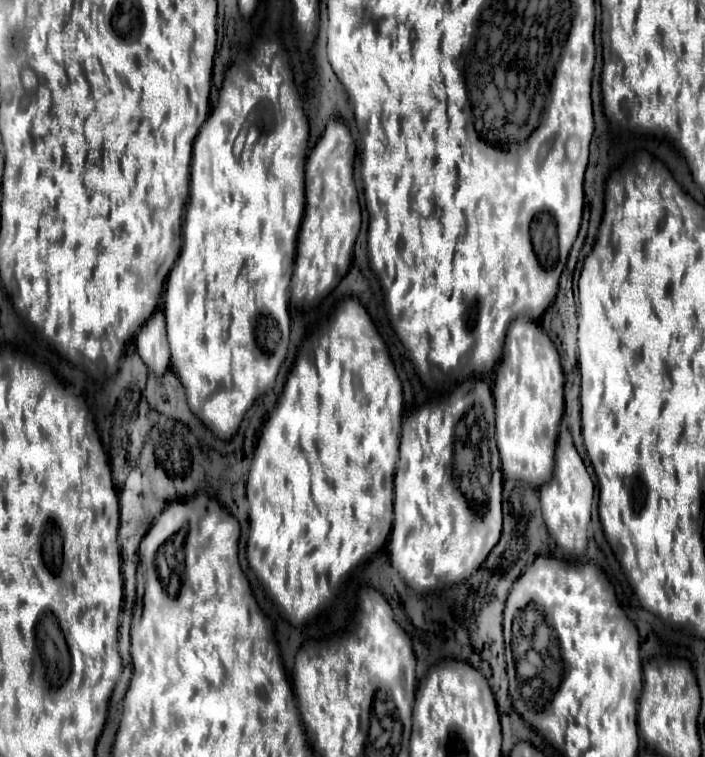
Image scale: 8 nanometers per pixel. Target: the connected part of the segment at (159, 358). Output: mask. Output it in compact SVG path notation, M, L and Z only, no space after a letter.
M157 308L157 314L153 314L153 318L145 322L145 326L141 326L135 338L135 346L149 370L157 376L163 376L169 368L169 342L165 334L163 308Z

